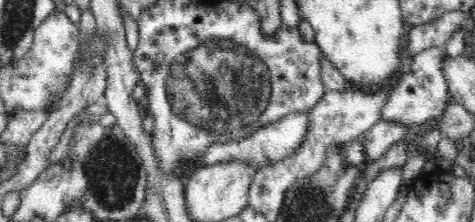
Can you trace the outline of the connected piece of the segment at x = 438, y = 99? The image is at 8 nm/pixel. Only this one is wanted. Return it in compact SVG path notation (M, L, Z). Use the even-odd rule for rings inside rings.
M443 47L426 49L410 60L410 71L404 73L398 80L398 85L393 89L387 103L383 105L382 121L402 123L410 130L412 127L420 127L428 120L440 119L446 105L454 101L443 70L444 60Z

